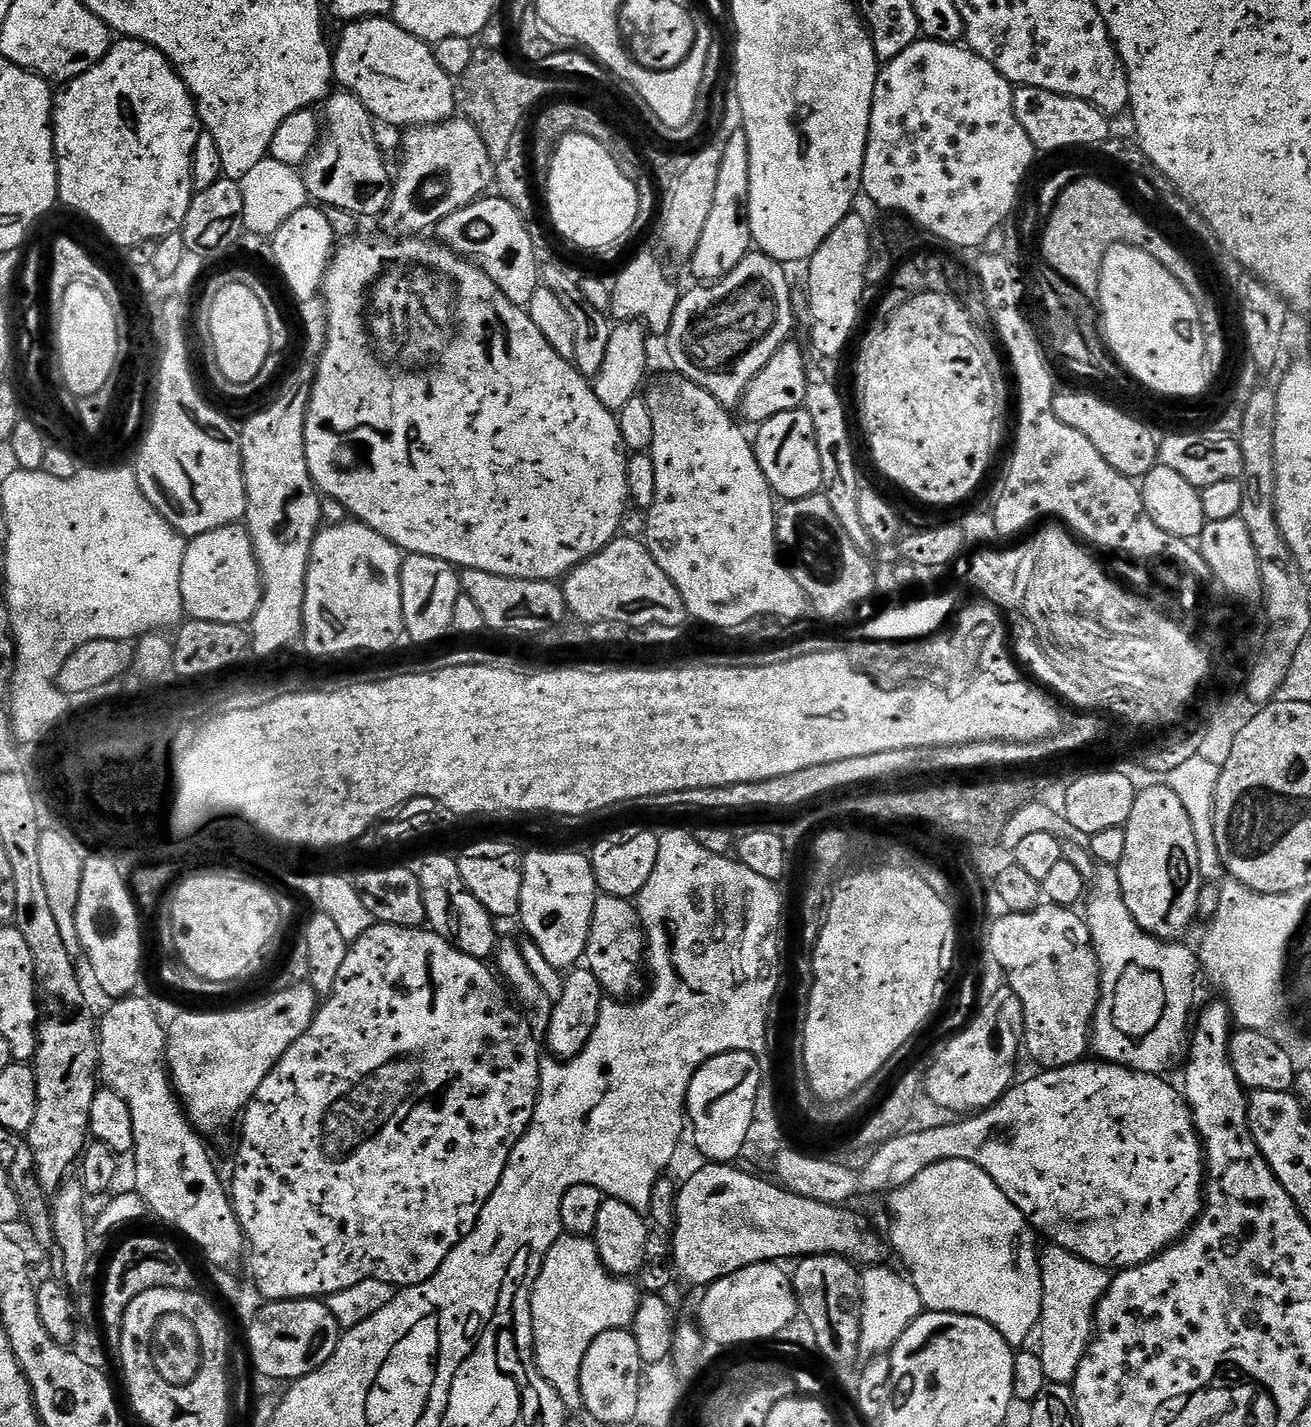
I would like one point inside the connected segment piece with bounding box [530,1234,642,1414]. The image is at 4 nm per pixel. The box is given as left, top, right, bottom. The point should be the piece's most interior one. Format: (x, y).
(575, 1298)

